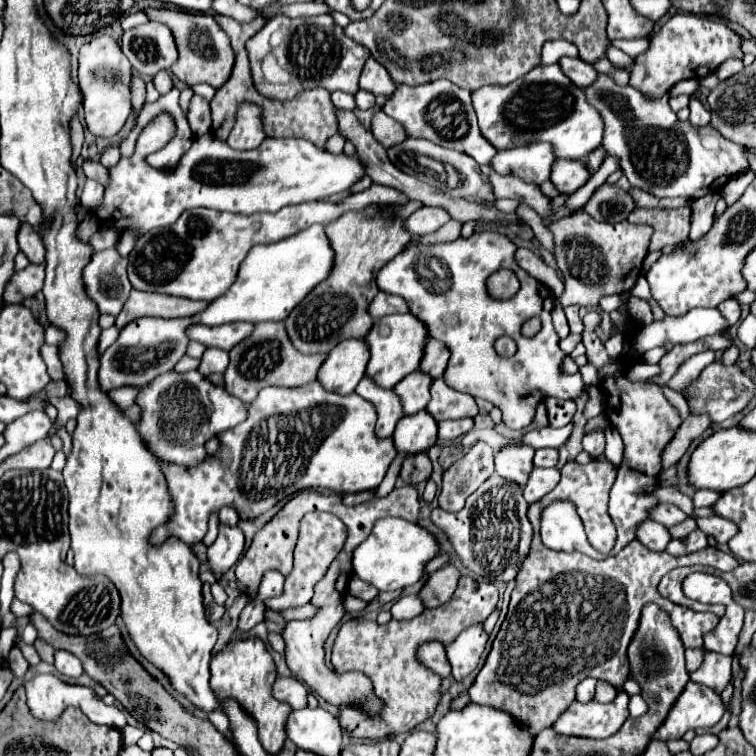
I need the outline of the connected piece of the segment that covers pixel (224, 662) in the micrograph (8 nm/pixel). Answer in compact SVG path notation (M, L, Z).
M258 636L254 638L236 638L228 642L210 662L210 672L212 672L212 688L220 692L220 696L236 698L240 706L252 714L258 722L258 736L264 748L268 752L276 754L280 752L284 740L286 740L286 722L288 716L292 714L292 708L288 702L280 702L272 696L272 684L276 682L276 664L274 658L268 652L268 646L264 640Z

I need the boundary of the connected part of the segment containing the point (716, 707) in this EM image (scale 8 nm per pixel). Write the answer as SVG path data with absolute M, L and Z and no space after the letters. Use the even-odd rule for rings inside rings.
M688 682L684 692L670 708L666 720L652 734L652 740L680 740L688 730L712 728L722 714L724 706L714 690L696 682Z

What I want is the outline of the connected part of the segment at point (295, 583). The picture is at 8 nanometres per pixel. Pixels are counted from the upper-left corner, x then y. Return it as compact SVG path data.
M328 512L306 514L302 518L300 538L298 538L298 544L296 544L296 550L294 550L294 570L286 578L282 596L276 596L276 598L268 600L266 608L288 610L288 608L300 608L300 606L308 604L312 600L312 594L314 594L312 586L316 584L316 580L320 580L320 576L324 576L328 564L336 558L336 554L344 546L344 540L346 540L346 526L334 514L328 514Z

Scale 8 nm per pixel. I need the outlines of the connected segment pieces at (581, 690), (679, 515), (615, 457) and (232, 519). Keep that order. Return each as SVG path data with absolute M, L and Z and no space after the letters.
M586 678L584 682L580 682L576 686L576 694L582 702L590 702L592 696L594 696L594 688L596 688L596 680L594 678Z
M658 504L658 506L654 506L652 510L648 510L648 516L654 520L654 522L660 522L660 524L664 524L664 526L674 526L674 524L680 524L680 522L684 522L688 516L682 512L682 510L678 510L676 506L672 506L672 504Z
M608 428L606 430L606 450L604 450L604 456L614 464L622 464L624 460L624 446L622 446L622 440L620 440L620 434L614 430L614 428Z
M222 508L220 512L218 512L218 520L220 520L220 524L224 524L224 526L236 526L238 524L238 514L236 514L236 510L234 508Z

